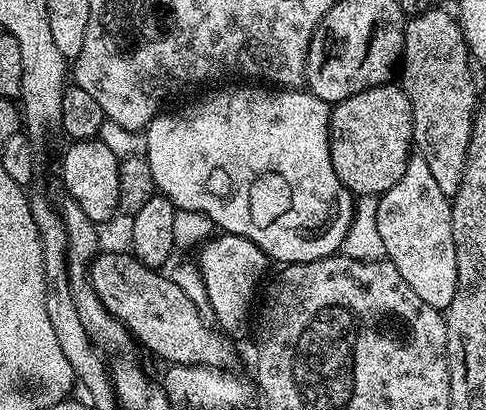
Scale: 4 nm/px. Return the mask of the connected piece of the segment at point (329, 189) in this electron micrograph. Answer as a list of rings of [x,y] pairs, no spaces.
[[[233,83],[230,89],[217,89],[210,97],[205,97],[197,106],[189,105],[178,113],[162,111],[153,118],[153,122],[144,130],[145,150],[143,156],[145,162],[151,167],[151,175],[157,184],[156,192],[163,197],[169,197],[171,203],[178,209],[204,213],[218,230],[226,234],[242,236],[250,240],[262,249],[270,262],[281,261],[285,265],[294,265],[304,261],[314,261],[324,257],[334,256],[341,249],[343,239],[347,235],[347,227],[351,227],[353,207],[355,204],[354,194],[335,175],[335,167],[331,163],[331,151],[329,150],[329,114],[330,102],[319,99],[314,93],[304,88],[283,89],[280,87],[266,87],[261,83]]]

